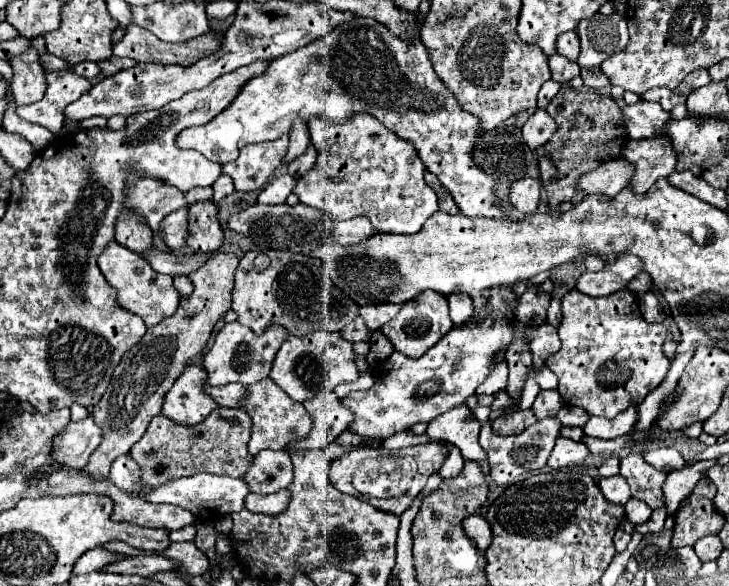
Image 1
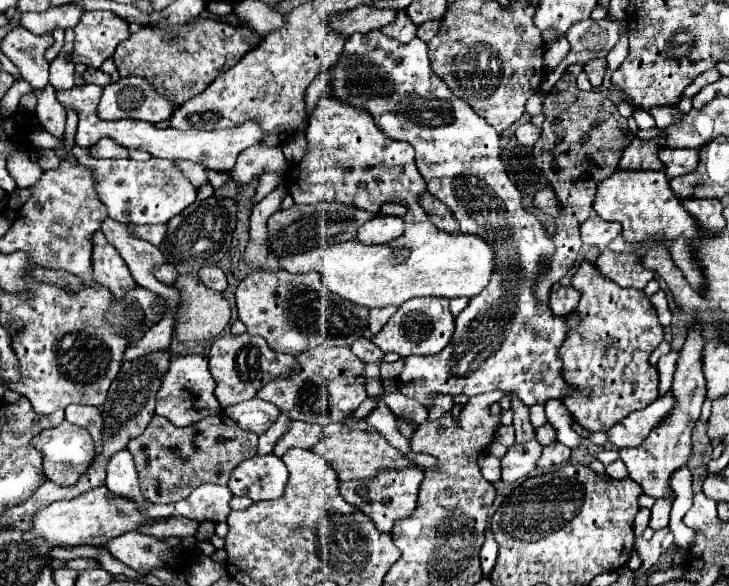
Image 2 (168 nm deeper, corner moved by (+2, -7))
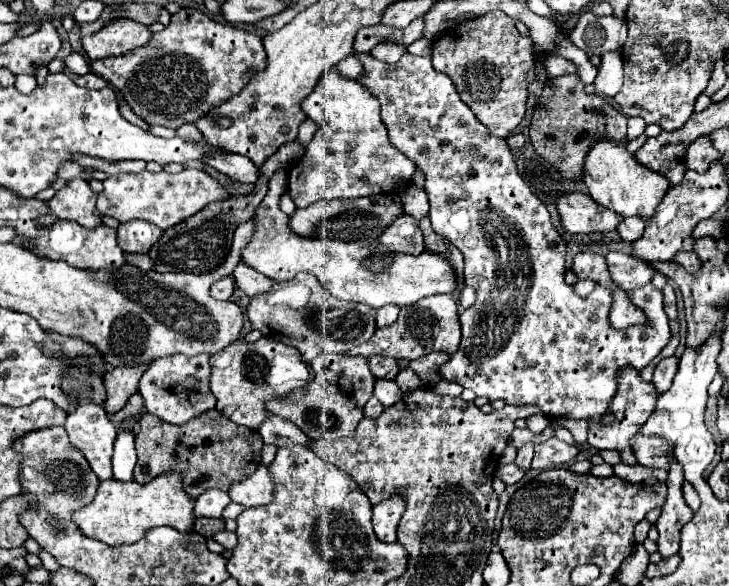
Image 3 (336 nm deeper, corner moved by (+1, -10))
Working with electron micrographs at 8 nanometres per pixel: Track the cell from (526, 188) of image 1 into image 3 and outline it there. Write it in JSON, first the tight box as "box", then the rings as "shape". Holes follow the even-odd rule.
{"box":[558,192,624,234],"shape":[[[582,192],[562,196],[558,200],[558,214],[562,218],[562,226],[572,234],[610,232],[624,220],[618,212],[602,208]]]}

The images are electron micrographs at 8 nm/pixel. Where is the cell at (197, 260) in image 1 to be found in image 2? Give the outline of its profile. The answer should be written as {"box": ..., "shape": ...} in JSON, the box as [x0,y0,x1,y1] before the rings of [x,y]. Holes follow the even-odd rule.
{"box":[197,267,227,291],"shape":[[[201,267],[197,277],[201,279],[203,285],[207,285],[209,289],[215,289],[215,291],[223,291],[227,287],[225,273],[219,267]]]}

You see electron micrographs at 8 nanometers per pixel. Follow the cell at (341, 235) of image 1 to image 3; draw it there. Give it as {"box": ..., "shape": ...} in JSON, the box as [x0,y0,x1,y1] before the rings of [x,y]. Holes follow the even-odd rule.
{"box":[380,214,424,254],"shape":[[[404,214],[402,218],[394,220],[390,228],[380,236],[382,244],[386,244],[392,252],[404,252],[404,254],[422,254],[424,252],[424,238],[418,228],[418,220]]]}

